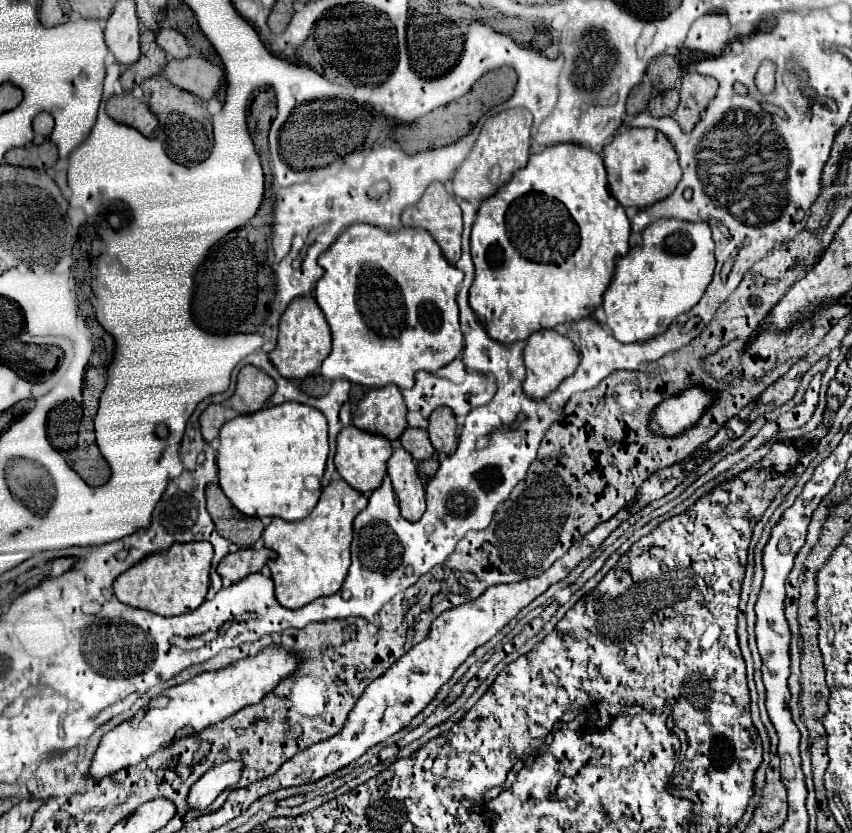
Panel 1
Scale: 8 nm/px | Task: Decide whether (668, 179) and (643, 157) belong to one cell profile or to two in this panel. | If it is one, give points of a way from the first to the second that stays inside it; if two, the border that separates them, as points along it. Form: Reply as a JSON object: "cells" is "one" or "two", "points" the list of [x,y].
{"cells":"one","points":[[657,164]]}

